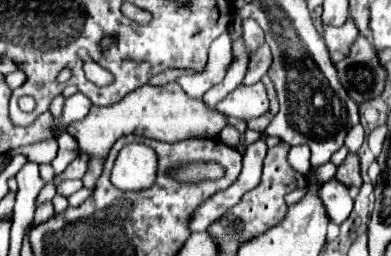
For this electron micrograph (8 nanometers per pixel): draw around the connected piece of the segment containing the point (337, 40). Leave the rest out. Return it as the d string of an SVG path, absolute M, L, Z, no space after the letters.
M350 19L342 27L322 25L322 39L326 41L328 51L340 51L346 55L356 37L358 37L358 29L356 29L354 21L350 21Z

